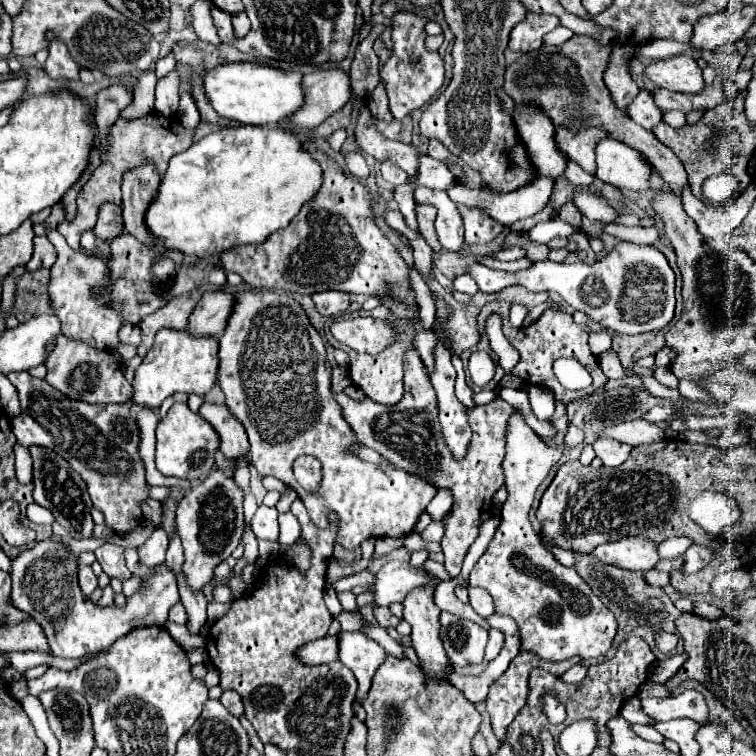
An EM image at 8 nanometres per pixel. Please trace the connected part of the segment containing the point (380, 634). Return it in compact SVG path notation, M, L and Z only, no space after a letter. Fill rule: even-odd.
M365 625L362 628L362 633L377 641L388 654L392 654L397 658L405 657L402 647L398 646L399 644L389 636L386 629L380 627L379 625Z

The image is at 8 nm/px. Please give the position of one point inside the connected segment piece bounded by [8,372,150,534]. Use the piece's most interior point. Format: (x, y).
(101, 441)

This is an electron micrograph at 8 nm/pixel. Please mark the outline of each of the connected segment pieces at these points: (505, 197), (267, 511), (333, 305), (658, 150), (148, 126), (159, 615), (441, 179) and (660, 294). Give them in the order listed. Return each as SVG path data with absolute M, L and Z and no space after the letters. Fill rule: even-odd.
M536 178L530 184L510 194L490 194L488 190L482 190L482 188L470 190L464 186L452 186L448 190L448 196L466 206L484 208L488 216L492 212L494 220L502 222L504 226L510 226L518 220L538 214L548 204L552 188L554 188L552 178Z
M258 506L258 510L252 516L250 524L252 524L252 532L256 534L258 540L278 542L280 528L278 528L278 512L276 512L276 508Z
M328 290L328 292L318 292L312 296L314 304L316 304L316 310L330 318L332 314L342 314L344 310L348 310L350 306L350 294L344 294L344 292L336 292L336 290Z
M572 36L568 42L560 46L542 46L540 50L522 54L514 64L506 68L504 74L504 92L514 102L538 102L544 114L554 124L564 124L572 130L586 126L600 126L610 132L610 138L620 140L636 150L640 150L646 160L656 168L656 172L666 180L674 194L680 192L688 184L686 170L682 162L668 150L658 138L632 122L610 98L610 90L606 88L602 74L608 66L610 48L600 46L588 36Z
M150 112L142 118L134 118L133 120L119 118L118 122L112 126L112 132L110 132L110 152L108 152L108 156L102 160L102 166L90 176L90 180L84 184L82 192L78 194L76 220L60 222L58 232L66 238L66 242L74 250L80 250L80 236L86 230L92 230L92 226L96 224L96 214L100 212L100 206L104 202L122 204L120 182L122 182L124 174L128 170L132 170L132 166L144 166L144 162L152 162L152 166L156 166L156 170L160 170L160 176L164 176L166 168L168 168L168 160L174 154L190 148L194 134L196 134L196 130L186 128L176 114L164 116L160 112Z
M56 534L36 542L32 548L10 560L12 604L22 612L28 612L42 626L54 656L80 658L88 652L106 650L130 628L150 625L164 627L168 620L168 610L180 602L174 574L166 566L156 566L156 574L143 580L142 590L128 598L126 608L102 608L84 598L76 582L76 574L78 556L68 554L68 546L64 546L64 540Z
M426 154L420 156L420 176L418 176L418 182L426 188L432 188L432 190L448 190L456 178L452 176L452 172L448 170L446 162L440 162L440 160L434 160Z
M628 240L618 242L604 258L586 264L586 262L534 262L526 270L518 272L504 272L504 270L492 270L482 264L472 264L468 268L468 274L476 280L480 292L494 294L508 286L524 286L528 292L558 292L574 310L584 312L590 320L602 324L608 330L620 332L620 334L644 334L652 330L662 330L674 316L674 272L666 260L666 256L656 246L644 246L634 244Z

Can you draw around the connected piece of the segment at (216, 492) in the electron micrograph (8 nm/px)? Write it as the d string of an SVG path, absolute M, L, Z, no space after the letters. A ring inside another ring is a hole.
M212 470L210 476L200 482L180 504L176 512L178 536L184 546L184 572L188 580L202 580L202 586L210 580L212 568L226 560L242 538L242 490L236 488L232 478L226 478L220 470Z

